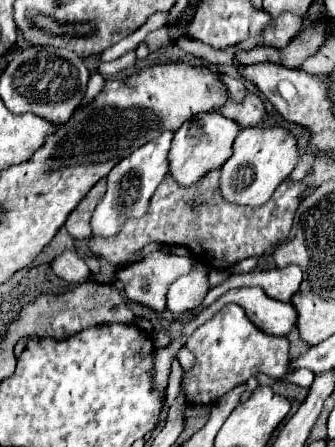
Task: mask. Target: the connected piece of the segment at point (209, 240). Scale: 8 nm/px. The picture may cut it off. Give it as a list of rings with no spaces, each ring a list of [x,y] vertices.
[[[220,168],[212,170],[202,180],[198,180],[198,184],[192,184],[190,188],[182,188],[168,174],[154,192],[146,216],[138,220],[126,220],[126,224],[122,224],[122,230],[114,238],[92,236],[88,246],[96,256],[116,266],[126,266],[134,262],[138,252],[152,242],[184,246],[190,250],[194,262],[206,268],[226,270],[244,258],[258,258],[266,254],[272,246],[284,242],[290,234],[294,214],[308,190],[310,186],[306,186],[304,182],[294,182],[286,178],[264,206],[250,208],[222,200]]]

